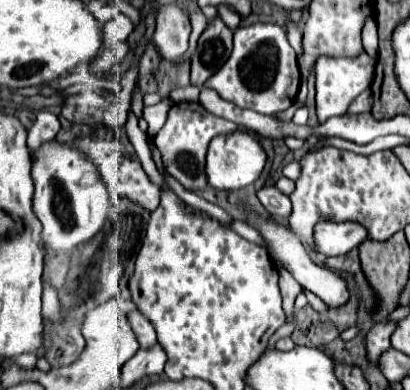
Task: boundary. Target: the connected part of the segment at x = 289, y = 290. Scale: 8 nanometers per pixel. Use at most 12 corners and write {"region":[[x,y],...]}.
{"region":[[279,269],[279,289],[287,323],[295,315],[293,303],[301,285],[289,271]]}

